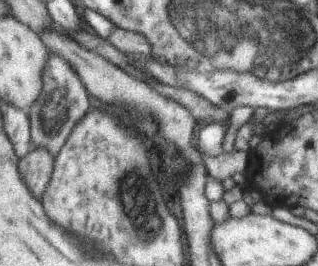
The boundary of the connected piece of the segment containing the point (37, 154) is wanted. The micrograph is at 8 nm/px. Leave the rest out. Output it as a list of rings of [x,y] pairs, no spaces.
[[[36,148],[23,158],[23,174],[27,174],[27,182],[31,182],[31,190],[35,190],[39,198],[45,194],[51,182],[55,160],[56,156],[53,156],[47,148]]]

